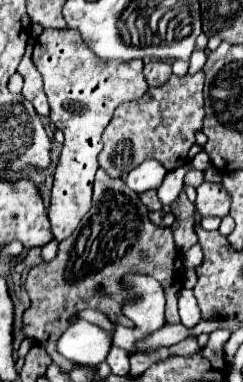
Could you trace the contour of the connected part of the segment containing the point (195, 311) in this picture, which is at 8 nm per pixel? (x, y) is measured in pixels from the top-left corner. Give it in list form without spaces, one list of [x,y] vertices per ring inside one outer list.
[[[183,288],[179,292],[179,314],[181,314],[181,324],[185,324],[187,328],[193,328],[201,320],[197,300],[189,288]]]

